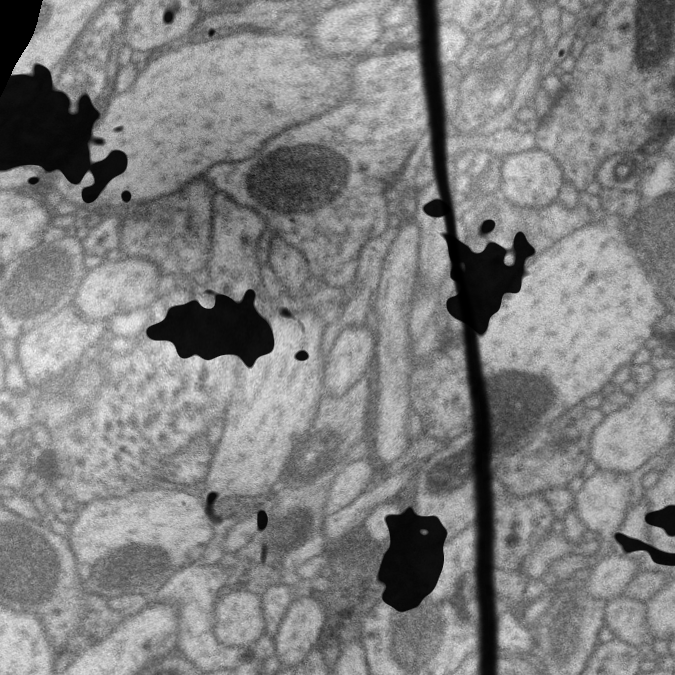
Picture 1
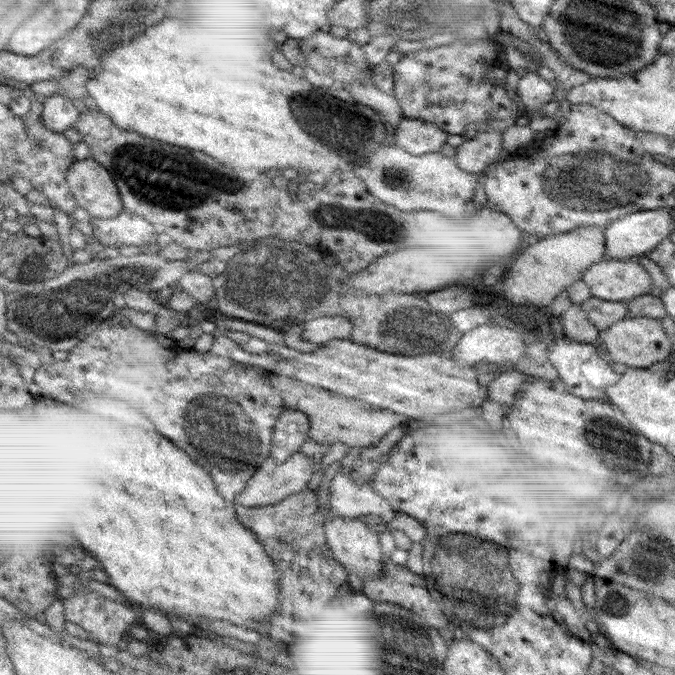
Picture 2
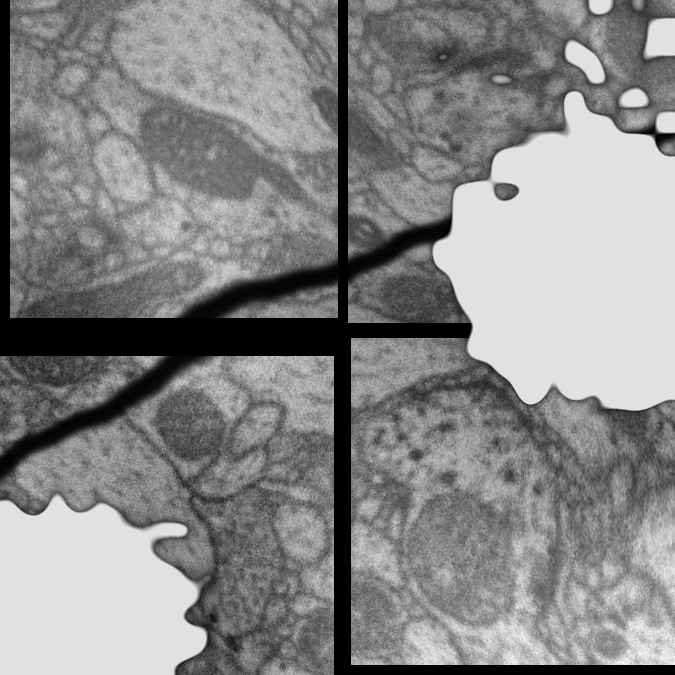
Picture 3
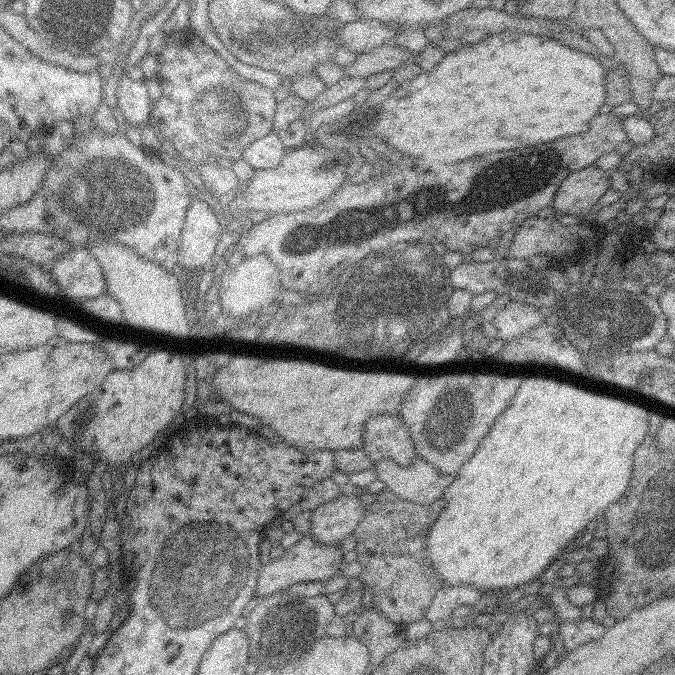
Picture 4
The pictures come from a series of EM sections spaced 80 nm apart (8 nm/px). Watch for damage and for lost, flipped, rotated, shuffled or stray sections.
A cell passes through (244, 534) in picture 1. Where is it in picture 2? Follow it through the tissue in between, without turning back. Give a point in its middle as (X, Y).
(489, 344)

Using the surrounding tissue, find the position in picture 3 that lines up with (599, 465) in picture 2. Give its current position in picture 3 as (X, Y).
(611, 438)

